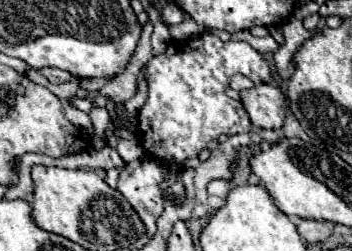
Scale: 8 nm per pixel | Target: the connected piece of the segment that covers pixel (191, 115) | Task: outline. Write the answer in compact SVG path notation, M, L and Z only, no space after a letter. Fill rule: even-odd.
M197 35L197 39L171 43L165 57L153 57L147 63L149 97L139 111L139 129L145 139L153 139L155 145L145 145L145 153L151 159L163 161L167 181L163 183L165 197L177 197L183 193L179 179L179 161L197 157L209 141L219 135L237 135L251 129L249 115L239 101L229 99L225 89L235 73L243 73L253 83L265 83L271 77L271 69L263 55L245 41L221 41L215 35Z

